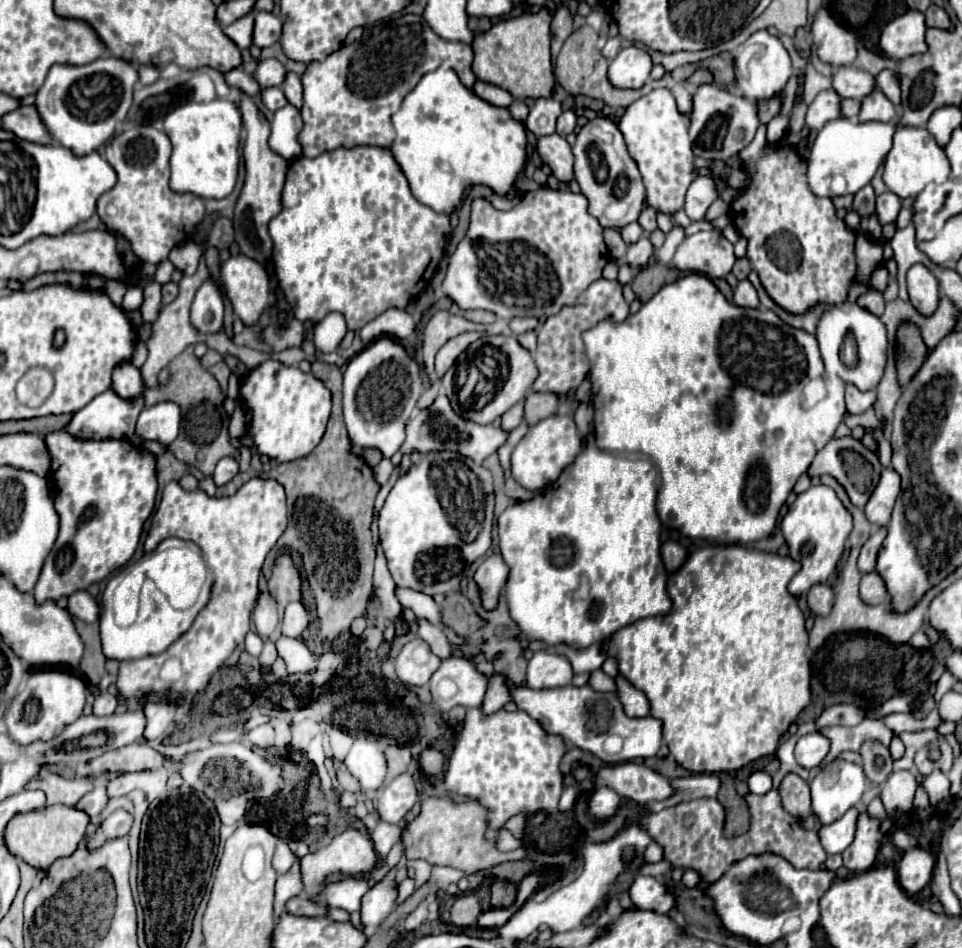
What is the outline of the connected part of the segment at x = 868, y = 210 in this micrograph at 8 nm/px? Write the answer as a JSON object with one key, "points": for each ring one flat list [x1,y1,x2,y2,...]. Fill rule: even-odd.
{"points":[[866,185,866,187,862,187,862,189,854,195,854,205,852,205,852,207,854,207,854,211,856,211,862,219,868,219,868,217,872,217,874,211,876,211,874,199,876,199,876,195,874,195,872,185]]}

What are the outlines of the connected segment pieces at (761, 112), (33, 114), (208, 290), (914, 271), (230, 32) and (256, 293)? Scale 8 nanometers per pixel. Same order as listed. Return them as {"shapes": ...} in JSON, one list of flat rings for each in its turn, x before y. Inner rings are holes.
{"shapes":[[[776,93,776,95,768,97,768,99,754,101,754,105,756,105,756,113,758,113,760,123,766,125,766,123,772,121,776,115,780,115,780,111,782,111,782,93]],[[34,105,20,107,2,115,2,129,12,131,20,139,26,139,32,143,50,143,50,135,46,133]],[[212,279,204,281,198,289,192,309,190,309,190,323,200,333,218,333,222,329,224,317,224,301,222,293]],[[916,263,908,269,906,281,908,281,910,303,920,313,930,315,938,305,938,281,932,275,932,271,926,265]],[[252,13,240,17,238,21,234,21,232,25,228,25,228,27,224,29,224,33,238,45,238,49,250,47,252,31,254,31,254,15,252,15]],[[232,255,220,267,220,283,232,303,234,313,244,325,254,325,270,295,270,279,266,271,246,255]]]}

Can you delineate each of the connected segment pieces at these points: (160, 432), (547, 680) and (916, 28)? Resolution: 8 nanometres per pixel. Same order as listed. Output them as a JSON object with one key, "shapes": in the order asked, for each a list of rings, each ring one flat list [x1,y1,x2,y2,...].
{"shapes":[[[158,403,142,409,136,423,136,437,170,445,180,431,180,409,174,403]],[[536,651,528,661,526,685,530,689,554,689,572,683,572,665,564,655]],[[908,9,904,15,892,19,880,33,880,47,892,59,906,59,914,53,926,53,926,23,924,15]]]}

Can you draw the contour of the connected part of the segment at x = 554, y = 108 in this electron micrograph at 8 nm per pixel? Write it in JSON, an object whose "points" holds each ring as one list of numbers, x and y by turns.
{"points":[[536,99,530,115,526,119,526,129,532,131,536,137,550,135,556,131,556,119,562,113,562,103,558,99]]}

